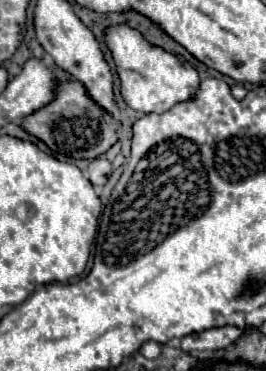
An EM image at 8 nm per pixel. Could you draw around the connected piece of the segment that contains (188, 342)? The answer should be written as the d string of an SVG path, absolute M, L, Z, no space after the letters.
M222 326L222 328L210 328L204 332L196 332L190 336L182 338L180 348L184 352L202 352L202 350L222 350L232 344L240 336L246 334L246 328L236 328L236 326Z

